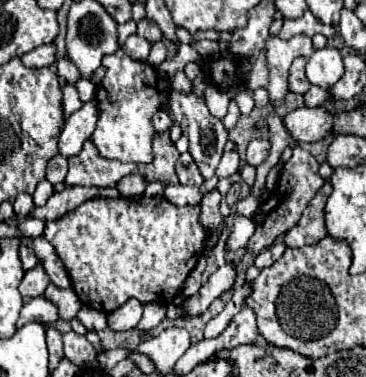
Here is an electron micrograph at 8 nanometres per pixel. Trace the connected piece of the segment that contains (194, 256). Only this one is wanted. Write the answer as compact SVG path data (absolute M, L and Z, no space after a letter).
M92 198L66 216L54 222L46 222L44 238L56 248L60 260L64 262L72 280L72 288L78 294L80 302L92 310L110 314L128 298L138 298L142 304L172 302L172 298L182 290L186 276L196 266L206 246L204 242L208 238L208 232L200 226L198 214L198 206L178 208L164 198Z

